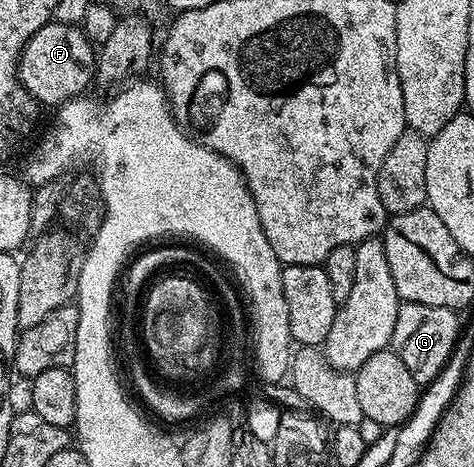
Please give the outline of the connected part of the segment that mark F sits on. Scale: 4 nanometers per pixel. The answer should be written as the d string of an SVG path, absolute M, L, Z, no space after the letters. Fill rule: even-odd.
M53 21L42 25L42 29L38 29L30 41L26 41L20 54L18 74L22 85L36 98L37 103L56 109L61 103L81 98L87 92L84 90L88 82L92 83L97 74L97 54L97 48L83 26Z

